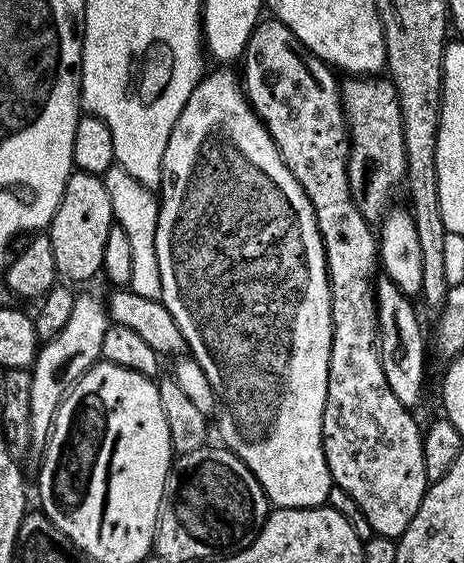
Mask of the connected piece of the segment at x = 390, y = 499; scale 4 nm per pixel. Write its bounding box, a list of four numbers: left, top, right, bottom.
[241,19,429,539]

